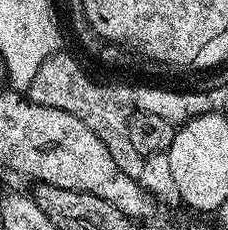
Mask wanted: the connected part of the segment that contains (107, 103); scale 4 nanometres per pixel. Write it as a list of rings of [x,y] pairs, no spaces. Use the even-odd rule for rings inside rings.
[[[56,57],[53,61],[46,62],[42,70],[36,72],[36,77],[28,87],[28,97],[31,102],[44,104],[48,108],[60,108],[60,112],[72,112],[96,136],[100,136],[100,144],[108,148],[112,160],[128,176],[138,178],[140,168],[144,168],[144,155],[136,152],[128,137],[128,120],[134,115],[134,91],[126,86],[101,86],[101,81],[87,81],[83,73],[79,73],[78,66],[70,58]]]

